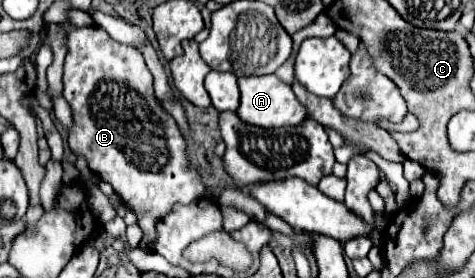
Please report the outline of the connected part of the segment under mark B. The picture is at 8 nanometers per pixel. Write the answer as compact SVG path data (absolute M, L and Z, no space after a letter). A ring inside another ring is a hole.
M71 22L61 24L65 32L65 66L63 66L63 98L69 102L73 110L73 128L69 130L69 146L73 154L87 160L91 172L95 172L101 180L109 182L113 190L121 196L127 208L131 208L139 216L139 226L143 228L141 248L149 250L155 238L155 220L163 218L171 212L175 202L189 204L201 196L205 196L207 186L203 184L201 174L191 164L187 154L187 142L181 136L175 120L153 94L153 76L141 56L131 46L115 42L103 28L89 26L77 28Z

